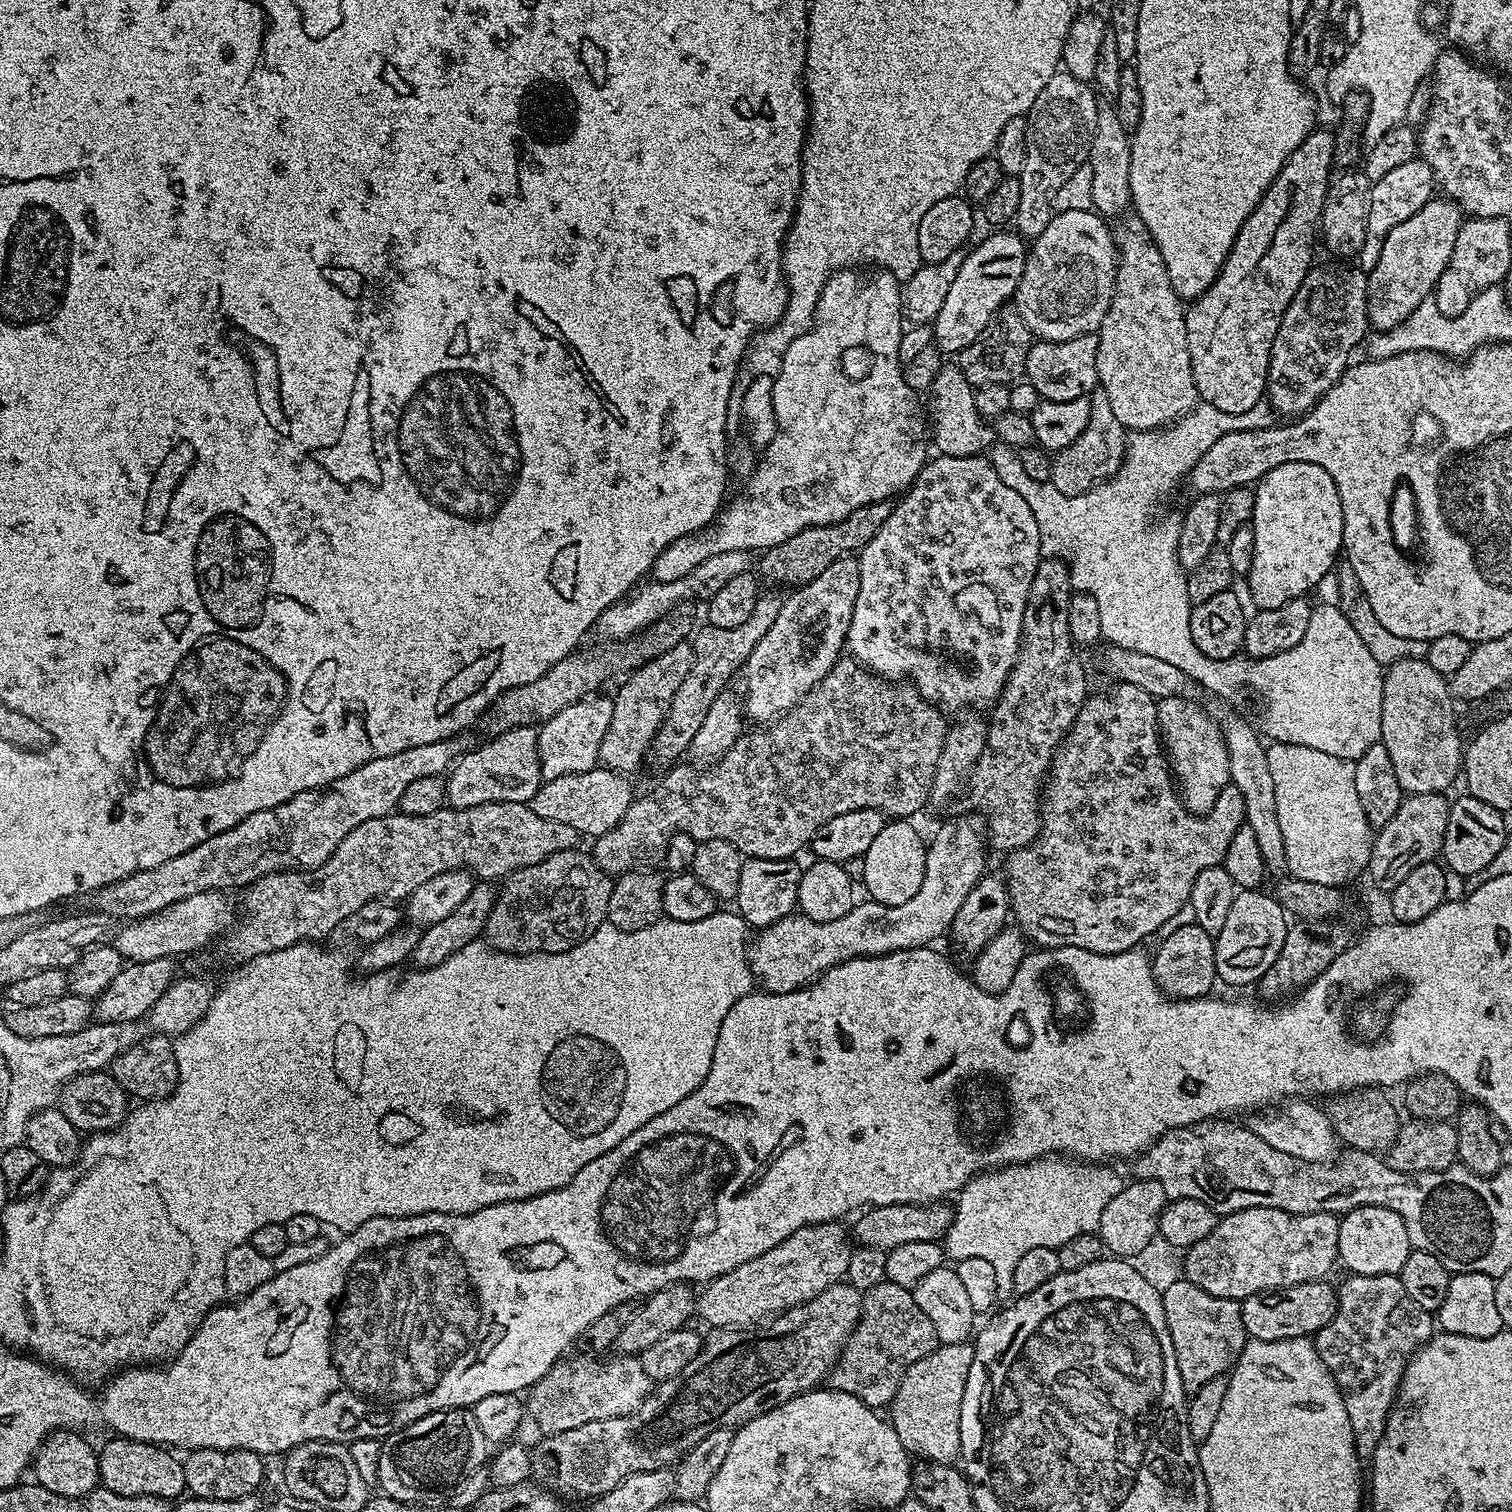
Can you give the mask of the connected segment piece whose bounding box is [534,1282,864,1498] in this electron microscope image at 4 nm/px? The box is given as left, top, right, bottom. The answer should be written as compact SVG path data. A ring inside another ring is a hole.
M841 1282L830 1286L826 1290L822 1290L822 1294L818 1294L814 1298L810 1298L810 1302L802 1302L798 1306L788 1308L785 1312L781 1312L779 1316L769 1319L763 1326L753 1326L750 1328L722 1328L711 1333L712 1337L705 1339L700 1345L700 1353L698 1358L694 1358L694 1362L690 1362L690 1366L686 1366L686 1370L682 1370L682 1374L674 1374L674 1378L659 1381L653 1387L652 1394L647 1396L642 1402L642 1406L638 1406L636 1412L630 1413L629 1416L619 1416L618 1418L602 1418L598 1422L586 1422L586 1426L574 1426L574 1430L562 1430L554 1432L543 1437L537 1448L534 1448L534 1464L538 1469L539 1479L542 1481L543 1487L549 1490L555 1490L561 1497L564 1496L588 1496L584 1498L595 1498L606 1494L610 1490L614 1490L614 1486L618 1486L626 1478L630 1478L630 1474L638 1474L646 1470L658 1470L659 1468L671 1469L689 1452L691 1448L698 1442L702 1442L702 1438L706 1438L706 1434L710 1434L710 1430L718 1430L719 1428L737 1429L741 1424L750 1422L754 1418L758 1418L762 1414L766 1414L770 1410L774 1410L778 1406L782 1406L786 1402L790 1402L790 1398L801 1396L804 1392L811 1392L817 1386L829 1379L830 1373L836 1360L840 1357L840 1351L844 1348L844 1343L851 1336L852 1331L856 1329L856 1324L860 1320L860 1315L864 1313L862 1310L862 1302L864 1301L864 1292L855 1288L852 1284Z

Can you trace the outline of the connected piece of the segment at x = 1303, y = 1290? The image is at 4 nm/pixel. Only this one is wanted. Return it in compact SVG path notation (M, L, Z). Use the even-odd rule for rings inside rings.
M1327 1279L1311 1280L1302 1282L1298 1286L1286 1286L1277 1288L1275 1292L1259 1292L1253 1296L1247 1296L1245 1300L1240 1301L1242 1310L1242 1326L1246 1326L1249 1337L1262 1342L1278 1342L1286 1338L1302 1338L1303 1336L1312 1338L1317 1332L1320 1332L1334 1318L1336 1313L1336 1294L1337 1289L1328 1285Z

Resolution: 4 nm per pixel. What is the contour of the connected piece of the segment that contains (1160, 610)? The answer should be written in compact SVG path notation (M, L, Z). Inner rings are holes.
M1200 402L1197 403L1192 411L1187 412L1185 416L1181 416L1179 420L1173 420L1171 424L1163 428L1153 428L1150 432L1133 431L1128 437L1128 449L1124 452L1124 464L1116 471L1111 480L1104 481L1103 484L1099 485L1098 490L1093 490L1086 494L1078 494L1077 496L1058 494L1058 490L1054 490L1051 482L1047 484L1034 482L1034 478L1030 478L1026 474L1026 469L1022 466L1022 458L1019 451L1011 448L1009 444L999 442L992 444L990 459L994 470L998 470L998 478L1002 478L1002 482L1006 482L1006 486L1010 486L1010 490L1014 490L1016 493L1022 494L1022 498L1026 498L1026 506L1030 506L1030 510L1034 514L1034 522L1038 522L1041 553L1048 558L1063 558L1071 570L1070 580L1073 591L1088 593L1098 602L1098 614L1101 615L1103 639L1107 643L1110 643L1113 647L1130 649L1136 653L1151 655L1154 658L1178 666L1178 670L1182 670L1182 674L1190 674L1190 678L1194 678L1196 685L1199 685L1204 692L1213 692L1214 695L1221 696L1224 699L1221 701L1227 702L1232 706L1240 706L1236 704L1247 702L1248 686L1250 686L1251 690L1256 692L1257 698L1260 699L1260 708L1264 711L1264 724L1268 727L1268 732L1272 735L1271 739L1273 741L1297 743L1298 746L1308 746L1311 749L1322 750L1323 753L1332 754L1335 758L1355 761L1358 758L1362 758L1362 754L1366 754L1366 750L1370 750L1370 746L1380 743L1380 735L1382 734L1382 694L1384 693L1384 674L1386 668L1385 665L1380 664L1370 654L1369 647L1365 645L1362 638L1358 636L1357 631L1351 626L1350 618L1343 607L1335 604L1317 603L1312 608L1310 622L1306 625L1306 630L1302 634L1302 642L1298 642L1298 646L1290 646L1290 650L1282 650L1282 654L1259 658L1249 658L1247 655L1237 654L1231 656L1228 660L1215 660L1214 658L1206 658L1206 654L1202 654L1202 650L1198 650L1198 646L1194 646L1194 638L1190 634L1190 614L1192 613L1193 602L1188 597L1188 576L1185 569L1181 568L1178 562L1180 516L1174 514L1174 516L1156 517L1156 511L1160 508L1160 500L1166 499L1168 492L1175 490L1176 483L1179 480L1183 481L1187 477L1188 473L1192 471L1192 467L1198 462L1198 458L1202 458L1202 454L1206 454L1206 450L1210 450L1210 446L1214 446L1214 442L1218 442L1218 438L1222 438L1222 434L1230 434L1238 430L1246 430L1247 428L1265 427L1265 409L1263 407L1248 408L1247 410L1243 410L1244 412L1238 413L1237 416L1231 416L1230 413L1224 411L1223 407L1215 408L1209 404Z

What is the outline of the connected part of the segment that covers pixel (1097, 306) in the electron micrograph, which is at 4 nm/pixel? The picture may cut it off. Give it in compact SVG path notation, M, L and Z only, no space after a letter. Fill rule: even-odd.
M1095 210L1056 212L1046 230L1031 241L1027 249L1026 266L1016 287L1014 307L1032 331L1033 337L1041 340L1069 340L1099 333L1100 323L1102 318L1106 318L1106 310L1110 310L1116 289L1118 263L1116 241L1112 239L1109 225L1104 224L1107 224L1105 217Z

